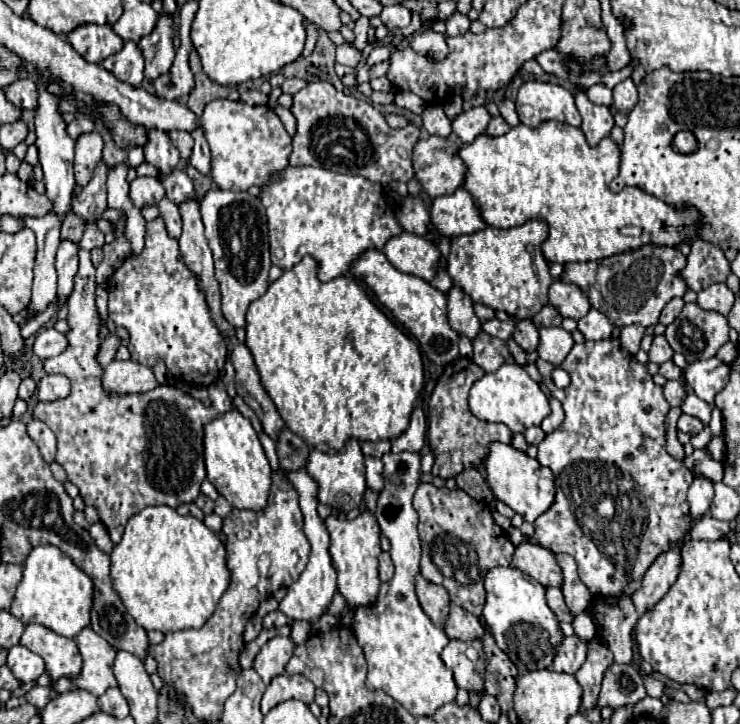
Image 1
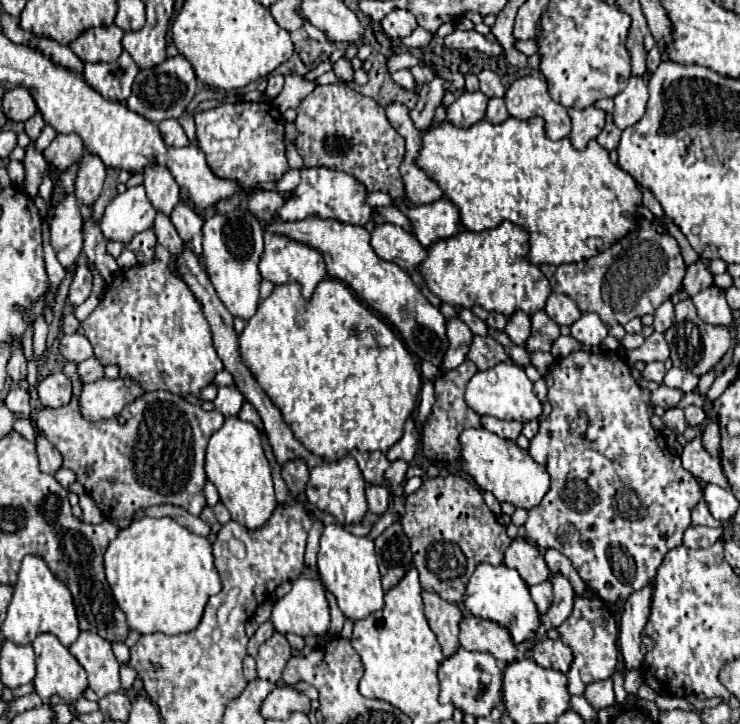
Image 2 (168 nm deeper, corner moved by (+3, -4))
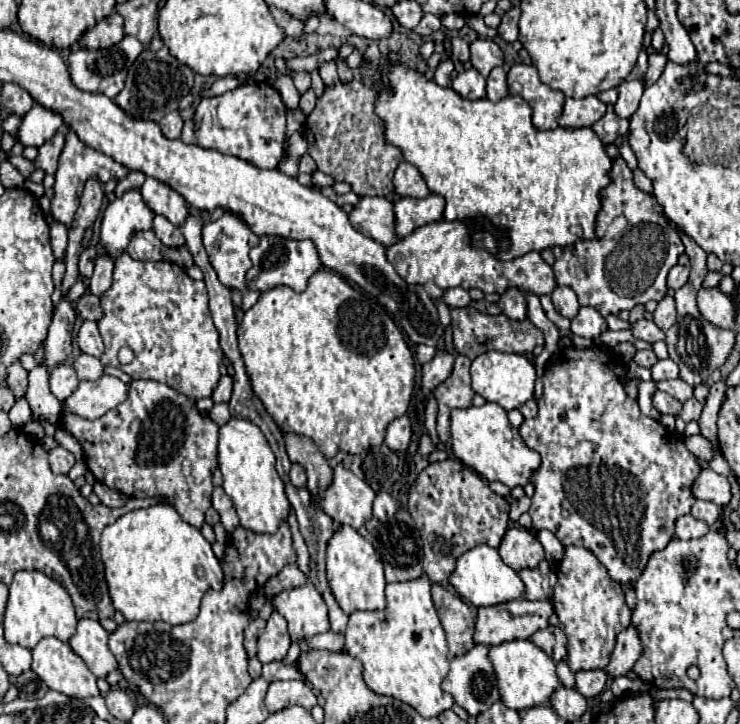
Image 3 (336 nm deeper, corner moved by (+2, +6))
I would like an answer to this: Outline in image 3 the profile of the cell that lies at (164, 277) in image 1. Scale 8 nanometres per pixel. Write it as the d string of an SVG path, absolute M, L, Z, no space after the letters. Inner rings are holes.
M122 254L114 262L114 284L100 298L104 308L104 318L98 322L100 334L106 344L106 352L100 358L104 366L116 366L122 372L130 374L134 380L148 378L156 382L164 382L176 392L188 396L190 400L210 398L218 380L220 380L220 364L222 364L222 348L218 344L218 330L212 322L212 314L208 308L206 286L204 282L192 280L184 268L178 264L160 260L160 262L142 262L134 260L128 254ZM128 346L134 352L134 360L130 364L118 362L118 350Z

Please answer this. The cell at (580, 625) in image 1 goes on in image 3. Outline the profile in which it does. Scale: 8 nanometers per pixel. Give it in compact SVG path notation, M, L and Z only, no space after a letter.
M536 530L536 538L546 550L546 560L550 564L556 564L558 558L562 558L562 550L564 550L562 542L558 542L558 538L550 530Z

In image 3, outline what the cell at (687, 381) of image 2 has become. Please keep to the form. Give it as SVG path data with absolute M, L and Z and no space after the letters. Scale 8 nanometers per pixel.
M666 358L666 360L658 360L658 362L650 368L650 372L652 372L652 380L654 380L654 382L678 378L678 366L676 366L670 358Z

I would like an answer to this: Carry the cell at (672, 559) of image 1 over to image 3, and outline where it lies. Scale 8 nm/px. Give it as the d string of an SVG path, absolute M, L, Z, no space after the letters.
M630 626L626 632L618 634L616 648L610 656L610 664L606 666L606 674L610 678L624 676L628 670L632 670L634 662L638 660L638 654L642 654L642 644L640 644L638 632Z

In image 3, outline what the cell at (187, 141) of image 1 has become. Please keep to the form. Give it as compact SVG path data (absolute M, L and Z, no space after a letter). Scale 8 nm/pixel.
M178 110L166 114L166 116L158 122L160 132L162 132L166 138L180 138L180 134L182 134L182 124L184 124L184 122L182 122Z

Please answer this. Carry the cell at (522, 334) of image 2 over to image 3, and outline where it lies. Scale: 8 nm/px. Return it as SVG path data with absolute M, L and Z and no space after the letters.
M508 288L500 296L498 306L512 320L524 320L526 318L526 298L518 288Z

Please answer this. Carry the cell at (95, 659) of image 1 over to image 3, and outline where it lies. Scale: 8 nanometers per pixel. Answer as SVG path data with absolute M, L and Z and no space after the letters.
M80 620L76 634L68 644L98 678L106 678L108 672L118 668L114 654L108 650L108 632L98 620Z

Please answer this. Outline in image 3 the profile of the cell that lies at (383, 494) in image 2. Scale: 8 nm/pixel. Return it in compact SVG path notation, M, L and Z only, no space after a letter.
M378 492L376 500L374 500L374 516L380 522L386 522L396 514L396 510L398 510L396 500L388 492Z

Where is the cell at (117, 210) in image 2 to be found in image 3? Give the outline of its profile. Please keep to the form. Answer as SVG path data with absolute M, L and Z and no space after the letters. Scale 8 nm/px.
M130 190L116 198L110 202L102 218L102 250L108 256L118 258L122 252L126 252L126 246L136 232L152 228L152 218L154 212L142 202L140 190Z

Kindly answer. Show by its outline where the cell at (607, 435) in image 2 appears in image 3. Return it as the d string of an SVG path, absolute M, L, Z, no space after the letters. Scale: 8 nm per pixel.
M570 346L570 348L564 348L554 360L550 360L550 362L546 364L546 372L544 372L544 378L542 378L544 390L542 390L542 396L540 396L540 400L538 400L538 414L536 414L534 418L530 418L530 420L524 420L518 430L520 430L520 436L524 438L524 442L526 442L532 450L536 450L536 452L540 454L540 458L542 458L540 468L532 472L532 484L536 486L536 492L534 492L534 496L532 496L532 506L530 506L530 510L528 510L530 516L532 516L532 522L534 522L532 528L534 528L534 530L546 528L546 530L554 532L556 538L558 538L564 546L570 546L570 544L572 544L572 546L588 548L588 550L594 552L594 556L606 566L608 574L610 574L616 582L620 582L622 586L628 586L628 584L632 584L632 582L638 578L638 574L642 574L642 570L644 570L648 558L650 558L654 552L666 548L666 544L674 538L674 522L676 522L678 516L684 516L684 514L690 512L690 508L692 508L692 504L694 504L694 496L692 496L692 492L690 492L690 486L692 486L694 478L700 474L702 468L700 468L698 458L696 458L692 452L686 450L684 442L680 442L678 438L672 438L672 442L670 442L668 430L666 430L658 420L644 416L644 414L640 412L640 408L638 408L638 402L628 398L628 394L624 392L624 374L626 374L624 364L618 362L618 360L616 360L614 356L610 356L608 352L600 350L600 348L584 348L584 350L572 348L572 346Z

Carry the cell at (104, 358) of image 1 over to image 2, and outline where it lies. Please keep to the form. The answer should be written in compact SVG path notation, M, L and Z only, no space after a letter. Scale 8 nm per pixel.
M95 356L89 360L83 360L77 370L79 370L79 376L83 382L93 382L103 376L103 364Z

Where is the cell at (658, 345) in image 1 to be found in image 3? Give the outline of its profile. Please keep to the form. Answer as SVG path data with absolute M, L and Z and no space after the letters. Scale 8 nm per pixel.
M642 318L638 322L632 322L632 334L634 338L640 338L640 340L646 340L646 342L658 342L658 340L664 340L664 332L650 320Z

